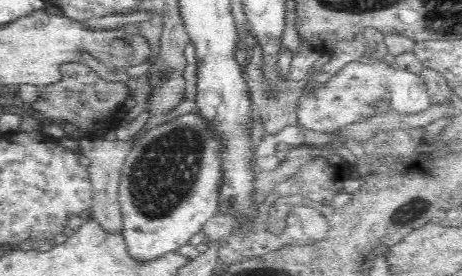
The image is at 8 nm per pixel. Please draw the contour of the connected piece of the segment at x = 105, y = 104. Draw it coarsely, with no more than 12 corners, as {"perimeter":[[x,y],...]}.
{"perimeter":[[82,62],[31,107],[51,124],[112,135],[131,94]]}

